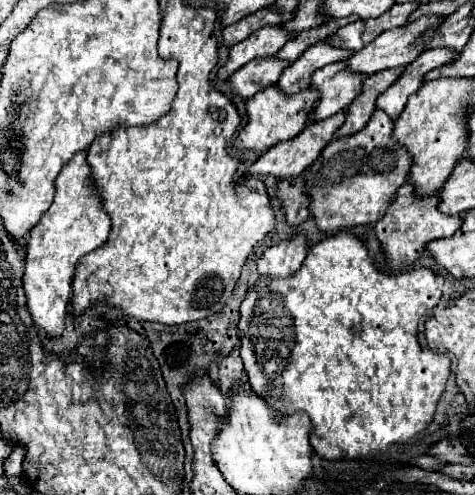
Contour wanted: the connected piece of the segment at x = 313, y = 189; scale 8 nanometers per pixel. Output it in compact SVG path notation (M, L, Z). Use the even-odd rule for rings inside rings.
M376 110L360 132L332 140L318 160L304 170L304 192L310 198L308 210L320 232L374 224L388 210L412 166L404 146L392 140L392 128L394 122L382 110Z

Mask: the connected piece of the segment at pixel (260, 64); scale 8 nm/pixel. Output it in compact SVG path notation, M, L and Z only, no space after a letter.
M274 56L256 58L254 62L248 62L240 70L236 70L228 78L228 86L230 86L232 94L248 100L256 92L260 92L262 88L276 84L286 66L288 66L288 62L282 62L282 60L274 58Z

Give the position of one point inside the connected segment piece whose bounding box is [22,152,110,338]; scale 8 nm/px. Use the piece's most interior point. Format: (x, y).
(74, 225)

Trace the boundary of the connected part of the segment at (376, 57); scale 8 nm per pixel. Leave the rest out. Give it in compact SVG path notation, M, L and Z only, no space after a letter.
M420 18L412 24L392 28L382 32L374 42L364 46L362 50L354 52L346 60L346 68L356 74L376 74L386 68L398 68L398 66L408 66L422 50L414 48L412 42L428 28L440 24L444 18Z

